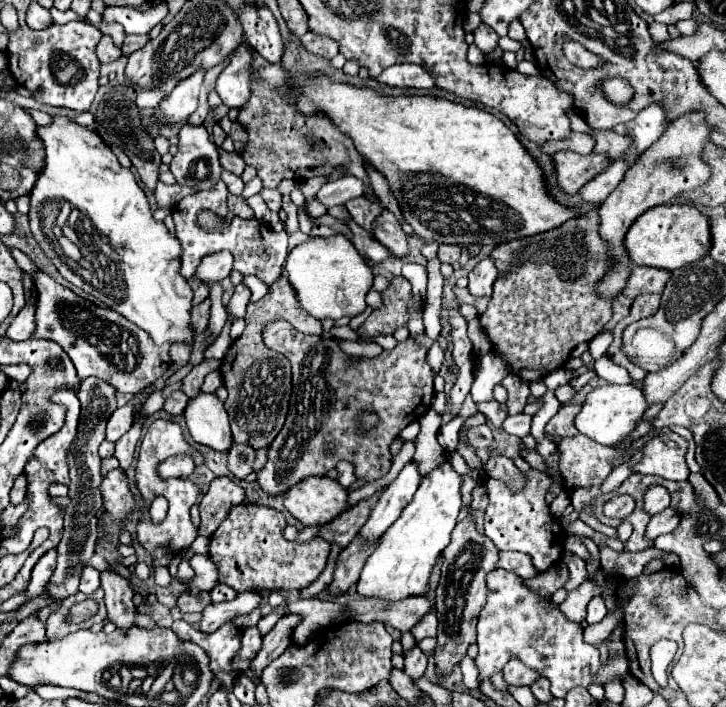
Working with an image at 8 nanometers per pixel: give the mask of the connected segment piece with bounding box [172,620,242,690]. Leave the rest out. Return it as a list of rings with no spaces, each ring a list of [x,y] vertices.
[[[175,620],[172,630],[182,640],[196,642],[198,646],[202,646],[206,650],[206,654],[210,656],[210,670],[214,672],[216,678],[222,680],[222,686],[228,686],[228,690],[230,690],[232,680],[234,680],[230,662],[232,662],[234,654],[240,650],[240,636],[242,636],[240,628],[236,628],[232,622],[228,622],[212,634],[202,634],[186,621]]]

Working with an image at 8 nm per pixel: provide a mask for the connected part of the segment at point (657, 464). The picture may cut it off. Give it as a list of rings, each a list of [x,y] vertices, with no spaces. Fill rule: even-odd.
[[[660,432],[644,446],[644,458],[634,466],[638,474],[656,474],[668,480],[688,480],[688,442],[676,432]]]

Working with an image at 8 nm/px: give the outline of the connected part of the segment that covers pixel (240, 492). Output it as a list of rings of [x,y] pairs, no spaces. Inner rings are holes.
[[[218,476],[210,482],[208,492],[204,494],[202,502],[200,502],[200,516],[202,516],[202,524],[200,524],[200,534],[210,538],[214,534],[214,530],[222,524],[222,520],[226,518],[228,510],[236,504],[242,504],[244,500],[244,488],[234,484],[234,480],[230,476]]]

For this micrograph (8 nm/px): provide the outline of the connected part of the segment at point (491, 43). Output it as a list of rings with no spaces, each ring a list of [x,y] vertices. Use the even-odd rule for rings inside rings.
[[[480,24],[480,26],[474,30],[474,42],[476,42],[476,46],[478,46],[484,54],[492,52],[492,50],[498,46],[498,40],[500,40],[500,36],[498,36],[488,24]]]

